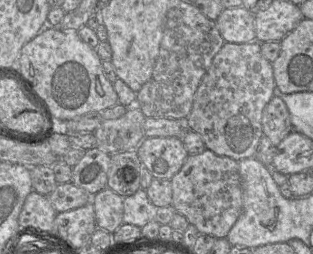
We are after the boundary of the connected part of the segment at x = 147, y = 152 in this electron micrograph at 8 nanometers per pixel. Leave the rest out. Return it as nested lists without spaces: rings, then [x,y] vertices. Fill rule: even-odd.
[[[148,137],[136,148],[143,166],[154,178],[171,178],[181,169],[188,152],[182,138]]]

